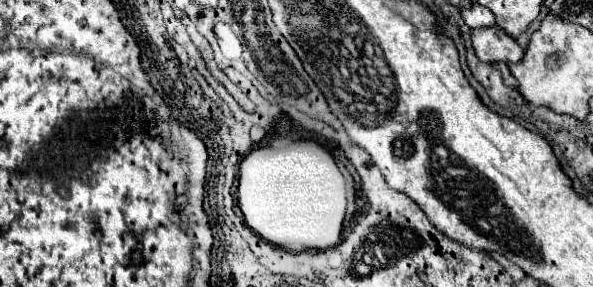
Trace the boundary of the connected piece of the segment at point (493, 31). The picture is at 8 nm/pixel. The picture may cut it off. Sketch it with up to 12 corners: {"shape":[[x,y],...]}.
{"shape":[[499,26],[473,30],[479,62],[519,62],[523,48]]}

